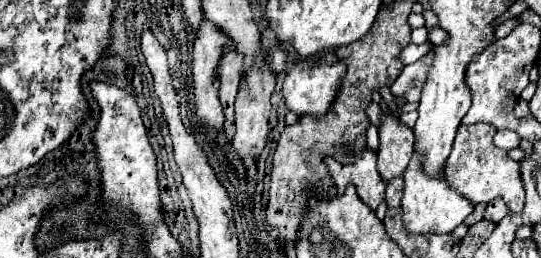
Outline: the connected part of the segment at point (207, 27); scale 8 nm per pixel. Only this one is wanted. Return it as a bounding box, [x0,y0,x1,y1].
[193,19,229,129]

